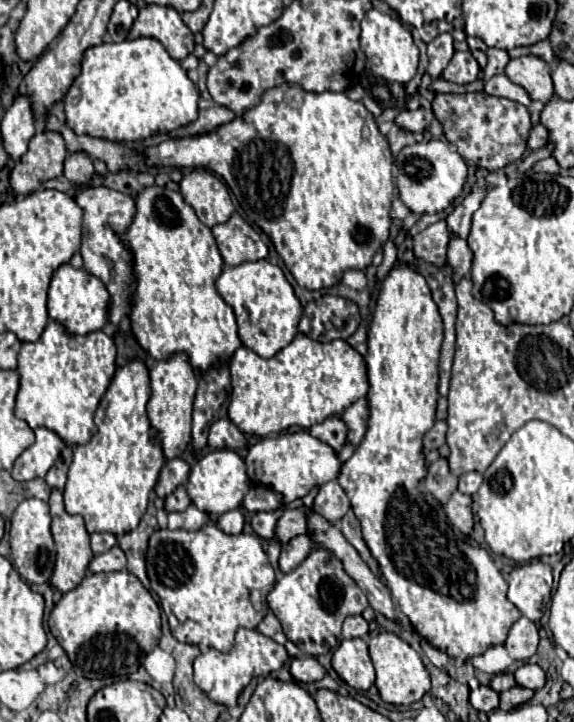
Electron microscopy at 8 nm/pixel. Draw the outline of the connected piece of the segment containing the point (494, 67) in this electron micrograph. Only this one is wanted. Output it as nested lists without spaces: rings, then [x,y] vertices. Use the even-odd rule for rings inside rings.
[[[488,49],[486,55],[488,55],[488,65],[486,65],[486,69],[484,69],[484,79],[488,81],[490,77],[494,77],[494,75],[498,75],[498,73],[504,73],[504,67],[506,67],[506,63],[510,61],[510,57],[508,57],[508,53],[502,51],[502,49]]]

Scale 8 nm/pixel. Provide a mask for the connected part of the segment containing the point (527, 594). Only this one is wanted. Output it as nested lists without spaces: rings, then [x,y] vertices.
[[[534,559],[518,565],[508,577],[508,599],[520,609],[520,613],[532,621],[540,621],[544,607],[550,603],[553,587],[552,569]]]

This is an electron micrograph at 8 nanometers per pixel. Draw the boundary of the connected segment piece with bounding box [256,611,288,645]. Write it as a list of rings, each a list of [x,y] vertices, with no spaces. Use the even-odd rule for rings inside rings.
[[[270,611],[262,621],[260,621],[260,625],[256,627],[260,633],[264,633],[266,637],[270,637],[270,639],[274,639],[276,643],[286,643],[288,639],[286,639],[286,635],[284,635],[284,631],[282,631],[282,625],[280,625],[280,621],[278,621],[278,617]]]

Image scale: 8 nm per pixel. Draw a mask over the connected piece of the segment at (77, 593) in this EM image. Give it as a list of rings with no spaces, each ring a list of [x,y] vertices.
[[[122,569],[116,573],[94,573],[84,577],[84,581],[68,591],[52,609],[48,617],[50,633],[66,651],[74,669],[90,679],[126,679],[130,673],[138,671],[146,653],[158,645],[160,631],[160,609],[150,591],[134,577],[130,571]]]

